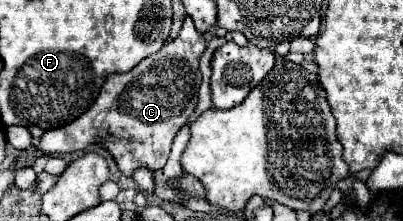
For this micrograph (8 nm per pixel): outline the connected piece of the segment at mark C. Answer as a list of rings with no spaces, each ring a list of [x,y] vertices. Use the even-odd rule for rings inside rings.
[[[186,16],[180,34],[172,42],[166,42],[156,54],[146,56],[130,72],[110,74],[92,108],[62,128],[44,130],[40,144],[34,150],[40,156],[66,154],[82,150],[102,138],[122,174],[130,176],[138,166],[160,170],[168,160],[176,132],[190,120],[196,108],[202,80],[198,58],[204,48],[206,40],[202,32],[198,32],[190,16]]]

